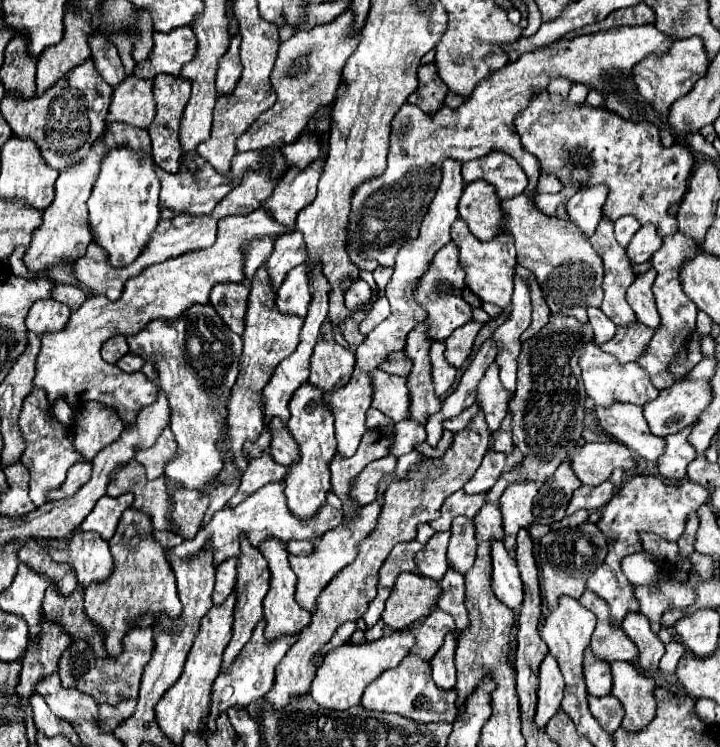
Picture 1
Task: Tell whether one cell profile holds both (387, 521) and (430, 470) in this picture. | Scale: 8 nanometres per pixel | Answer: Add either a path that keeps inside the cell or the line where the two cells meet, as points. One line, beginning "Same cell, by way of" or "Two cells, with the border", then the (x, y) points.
Same cell, by way of (416, 501)

